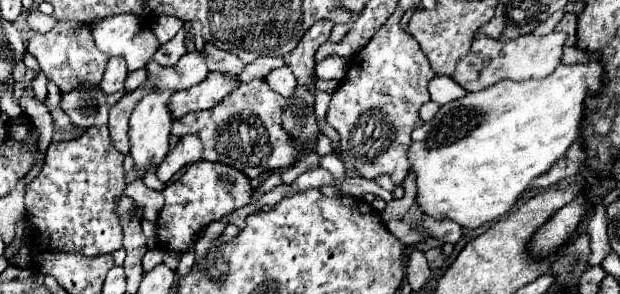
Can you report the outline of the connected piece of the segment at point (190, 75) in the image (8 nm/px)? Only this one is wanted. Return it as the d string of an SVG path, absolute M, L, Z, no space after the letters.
M199 51L185 53L173 67L161 67L159 63L149 61L145 69L153 89L171 89L173 93L201 83L209 73L205 57Z

